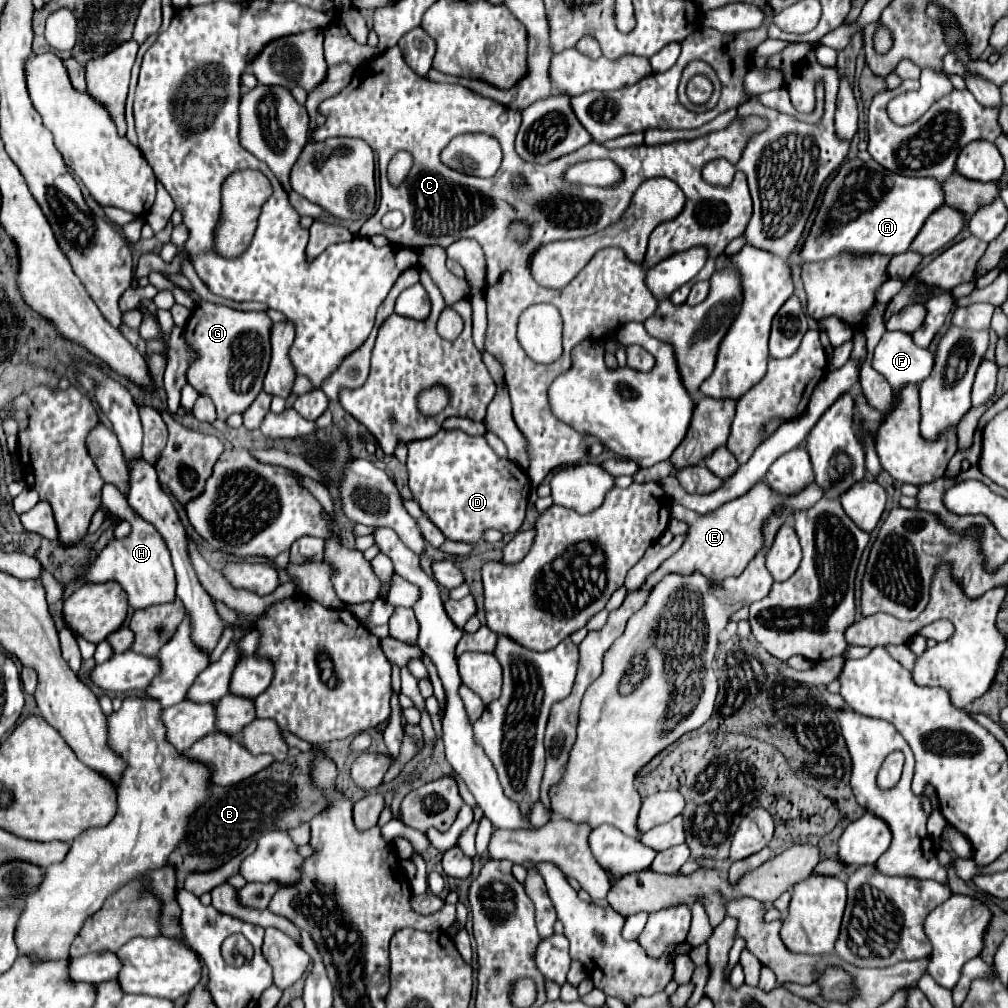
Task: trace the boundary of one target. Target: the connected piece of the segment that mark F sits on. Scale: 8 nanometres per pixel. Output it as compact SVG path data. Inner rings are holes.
M885 331L873 353L873 367L881 375L887 377L887 381L891 383L893 389L907 385L907 383L921 385L921 381L925 381L925 377L929 377L929 373L933 369L933 361L935 361L933 351L917 347L909 333L897 333L897 331Z

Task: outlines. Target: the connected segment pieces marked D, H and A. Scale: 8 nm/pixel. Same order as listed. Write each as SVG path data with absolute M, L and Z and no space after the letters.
M439 431L423 441L407 443L407 469L409 489L413 499L421 505L423 513L443 531L451 541L477 543L485 529L499 529L501 533L517 533L523 523L531 481L517 463L497 457L483 437L471 437L463 431Z
M137 515L137 519L131 519L131 533L123 539L113 537L103 551L97 555L97 559L87 567L87 571L79 577L79 581L83 583L105 583L105 581L117 581L127 597L129 597L129 605L133 609L145 609L149 605L155 603L169 603L175 599L175 573L173 573L173 565L171 565L171 557L169 557L169 549L165 545L165 541L161 541L161 535L157 535L157 529L153 529L153 525L149 525L149 521L141 519Z
M845 161L829 183L821 209L803 245L803 261L823 261L841 251L899 255L907 251L933 211L945 205L941 181L885 171L877 161Z

